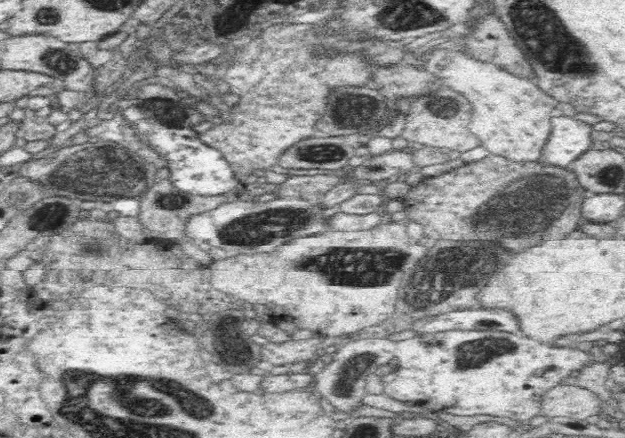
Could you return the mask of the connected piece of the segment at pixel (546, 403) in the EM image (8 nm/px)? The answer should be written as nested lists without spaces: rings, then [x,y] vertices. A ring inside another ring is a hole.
[[[562,385],[546,392],[541,400],[541,417],[566,417],[586,420],[601,410],[594,393],[576,386]]]

